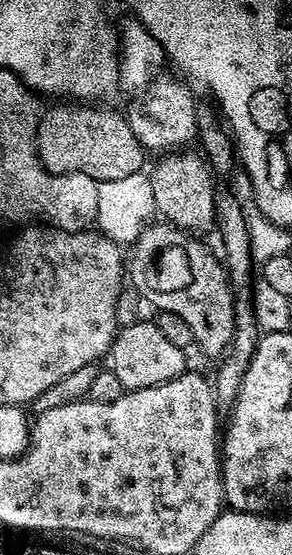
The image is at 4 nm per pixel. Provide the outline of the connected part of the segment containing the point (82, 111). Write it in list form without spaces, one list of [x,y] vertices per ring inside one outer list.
[[[56,102],[53,108],[45,107],[40,114],[40,121],[36,127],[36,155],[45,170],[53,174],[67,174],[77,172],[94,178],[97,182],[126,178],[126,174],[134,174],[145,167],[146,153],[134,130],[128,125],[127,115],[122,111],[115,112],[104,106],[77,106],[72,102]]]

